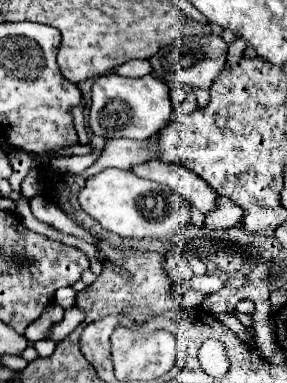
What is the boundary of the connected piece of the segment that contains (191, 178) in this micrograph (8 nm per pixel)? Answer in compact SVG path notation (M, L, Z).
M150 160L144 164L134 164L130 166L130 170L140 178L170 186L204 214L216 208L216 192L212 192L212 188L200 176L180 164L164 164L160 160Z

